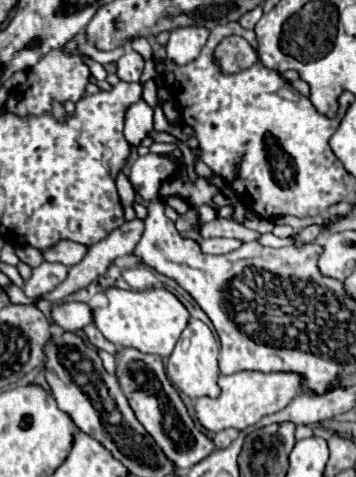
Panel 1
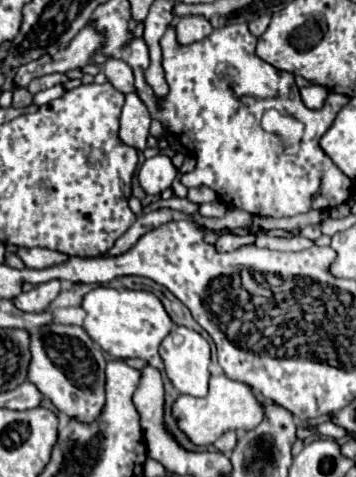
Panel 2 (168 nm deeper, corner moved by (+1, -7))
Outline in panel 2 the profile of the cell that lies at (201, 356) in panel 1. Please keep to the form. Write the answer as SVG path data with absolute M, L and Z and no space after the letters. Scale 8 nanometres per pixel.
M173 326L173 330L161 342L159 354L161 354L161 360L165 364L167 378L173 382L173 386L179 392L189 394L189 396L205 396L207 394L211 348L209 348L209 342L199 332L189 330L185 326Z

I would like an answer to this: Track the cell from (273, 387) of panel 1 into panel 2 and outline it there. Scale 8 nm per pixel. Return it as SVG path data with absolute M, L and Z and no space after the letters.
M225 374L211 376L209 380L209 394L205 398L195 398L181 394L173 406L171 414L177 420L179 430L195 444L195 446L209 446L213 444L223 432L227 430L251 430L263 420L263 408L251 388L243 382L231 380Z

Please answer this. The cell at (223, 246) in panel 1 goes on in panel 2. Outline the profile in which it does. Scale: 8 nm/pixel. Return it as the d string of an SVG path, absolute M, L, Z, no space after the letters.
M225 234L221 236L217 242L215 242L215 248L219 252L231 252L231 250L237 250L241 246L247 246L247 244L253 244L255 242L255 236L253 234L245 234L245 236L239 236L239 234Z

